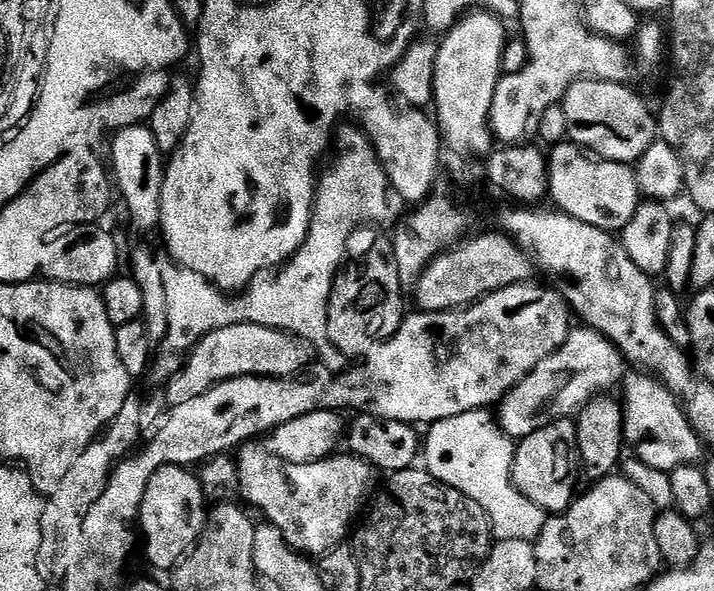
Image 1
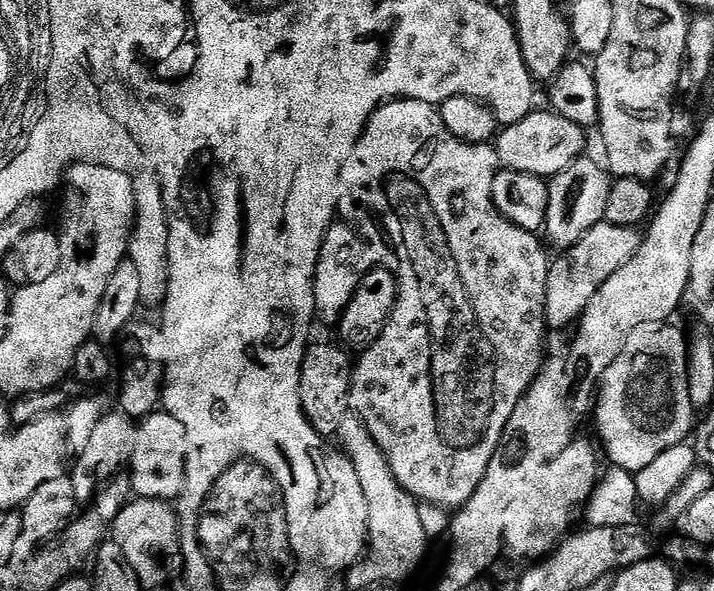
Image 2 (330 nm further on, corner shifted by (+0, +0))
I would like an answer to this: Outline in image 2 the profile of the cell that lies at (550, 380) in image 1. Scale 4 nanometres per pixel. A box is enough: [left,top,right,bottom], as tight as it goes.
[594,322,698,474]

